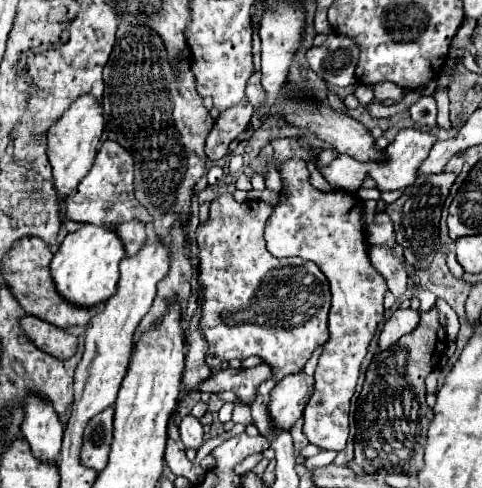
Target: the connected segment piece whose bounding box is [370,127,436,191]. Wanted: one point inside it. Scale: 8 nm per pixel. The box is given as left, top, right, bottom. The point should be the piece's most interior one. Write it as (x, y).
(405, 154)

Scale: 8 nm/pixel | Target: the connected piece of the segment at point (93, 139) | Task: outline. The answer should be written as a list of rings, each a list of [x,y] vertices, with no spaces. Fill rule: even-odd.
[[[92,93],[80,95],[66,109],[66,115],[62,115],[62,119],[58,119],[58,123],[54,123],[54,127],[50,127],[50,131],[46,131],[46,143],[48,143],[46,155],[48,155],[48,161],[52,165],[56,191],[60,193],[58,195],[60,203],[64,203],[66,195],[72,193],[76,189],[76,185],[80,183],[80,179],[90,171],[94,157],[96,157],[100,137],[102,137],[102,131],[104,131],[102,105],[94,99]]]

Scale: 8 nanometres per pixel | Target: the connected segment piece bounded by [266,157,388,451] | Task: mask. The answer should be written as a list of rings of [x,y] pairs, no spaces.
[[[288,159],[280,167],[280,177],[282,177],[282,193],[286,195],[290,191],[290,197],[280,201],[272,215],[268,217],[266,223],[266,247],[274,257],[304,257],[320,267],[320,271],[326,275],[330,283],[330,293],[332,293],[332,307],[330,307],[330,317],[328,317],[328,329],[330,329],[330,339],[322,347],[318,365],[316,365],[316,385],[314,385],[314,395],[308,401],[304,409],[304,433],[308,441],[320,449],[326,451],[342,451],[348,441],[348,409],[350,409],[350,399],[356,389],[358,373],[362,359],[366,357],[368,345],[378,329],[378,323],[384,317],[384,293],[388,291],[386,279],[372,267],[370,257],[368,257],[368,245],[366,245],[366,229],[362,225],[362,211],[364,211],[364,201],[358,195],[332,189],[332,191],[320,191],[314,185],[310,185],[310,171],[306,167],[304,159]]]

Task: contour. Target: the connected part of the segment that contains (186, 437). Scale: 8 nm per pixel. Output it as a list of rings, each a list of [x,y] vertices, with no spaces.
[[[186,415],[182,421],[180,421],[180,437],[182,437],[182,443],[186,449],[200,449],[202,441],[204,441],[204,431],[202,431],[202,425],[196,417],[192,415]]]

